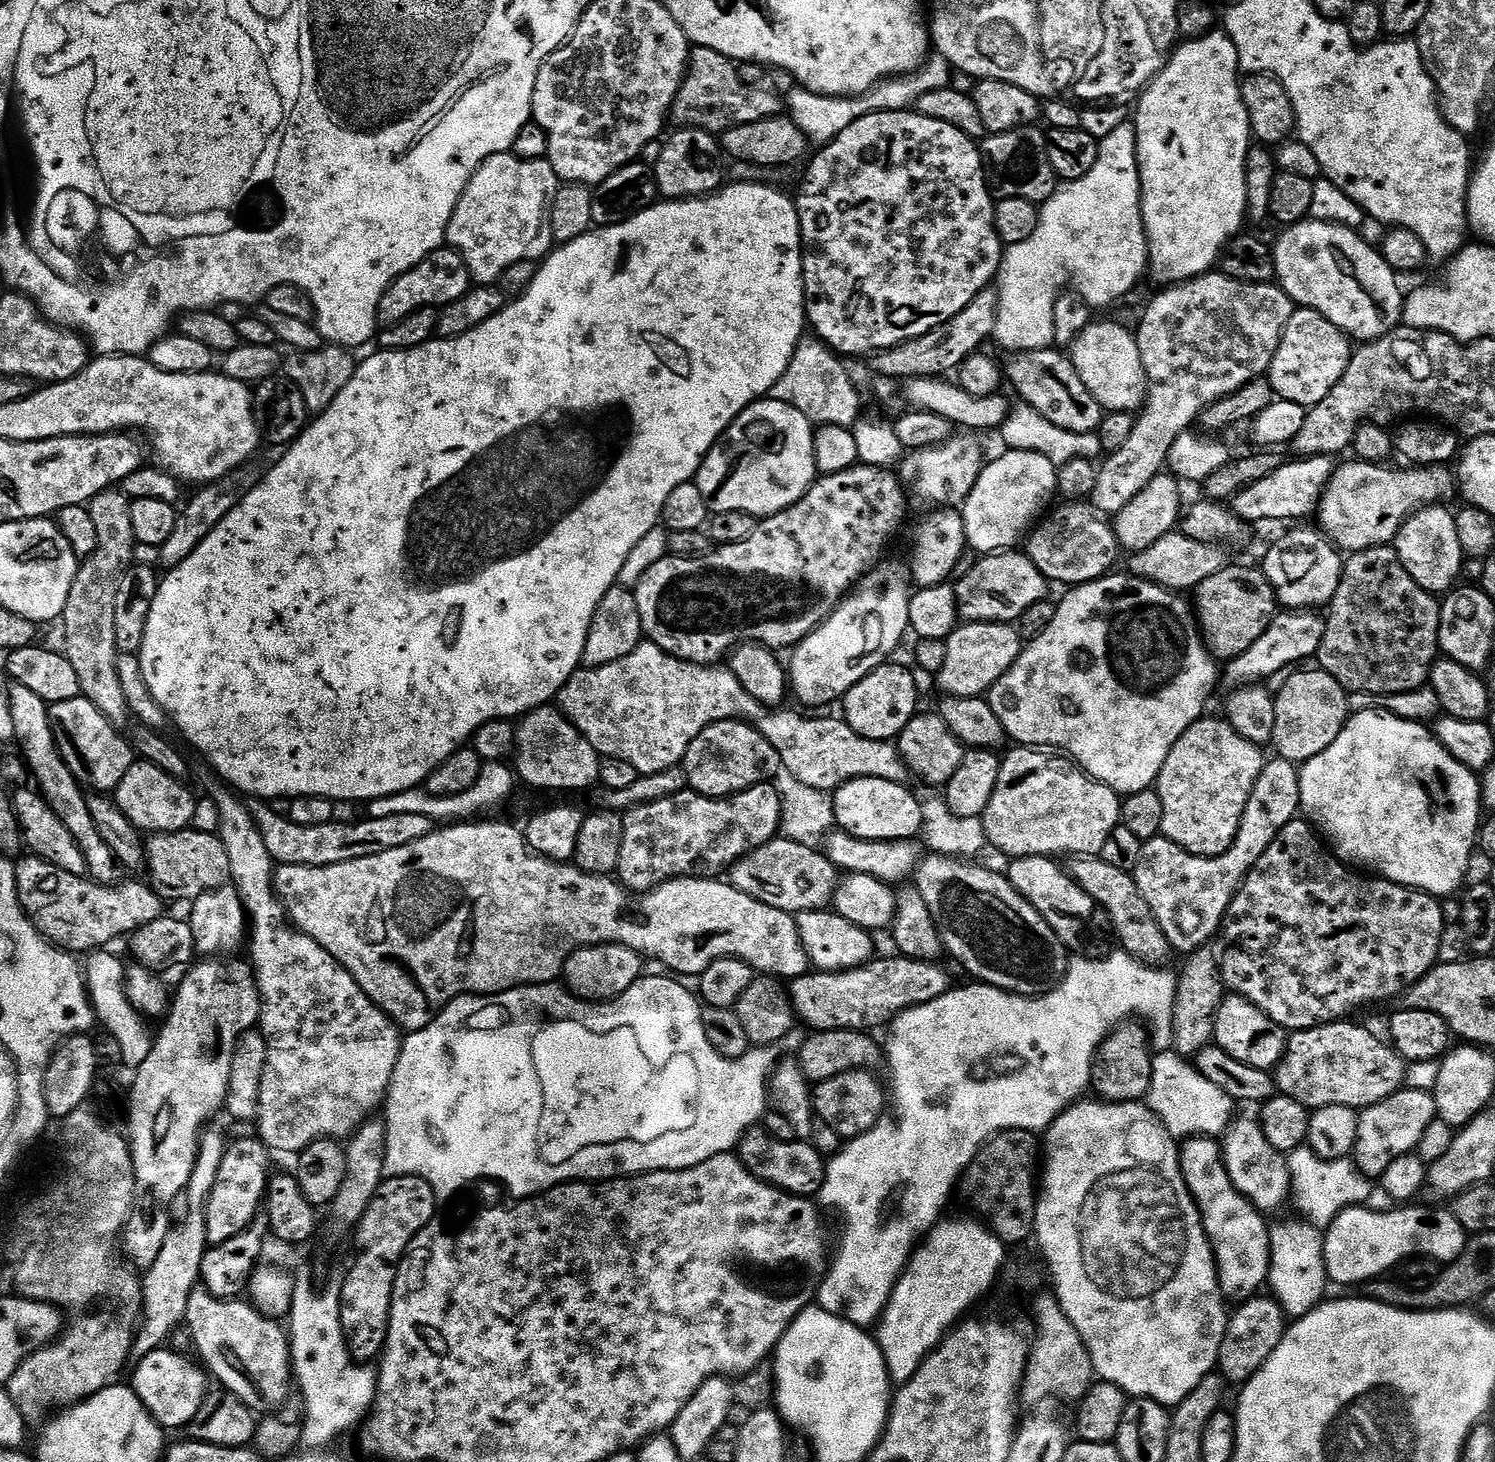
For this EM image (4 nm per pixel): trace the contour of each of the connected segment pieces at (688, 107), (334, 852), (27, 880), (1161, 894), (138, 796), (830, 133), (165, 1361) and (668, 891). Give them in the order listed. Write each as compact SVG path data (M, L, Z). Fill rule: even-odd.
M696 48L689 61L688 71L669 112L669 125L673 129L700 127L714 134L728 131L733 123L748 124L751 121L781 115L783 99L766 91L754 88L750 94L740 80L737 65L708 48Z
M257 800L250 806L252 817L266 844L267 853L277 865L297 864L310 868L334 866L363 856L401 848L421 840L426 835L425 819L414 814L366 818L361 824L308 824L303 828L302 825L276 814L271 808L271 805Z
M23 855L16 863L16 896L28 919L53 947L82 956L109 947L120 936L131 935L146 923L142 900L132 882L117 886L72 875L51 861Z
M1156 834L1153 840L1145 839L1140 850L1140 860L1134 871L1136 885L1138 890L1142 890L1142 898L1146 898L1146 906L1150 906L1150 910L1154 914L1154 918L1158 922L1158 926L1162 926L1162 934L1166 936L1170 942L1170 946L1177 953L1196 952L1215 932L1220 932L1222 925L1216 921L1218 910L1204 910L1200 908L1200 862L1203 856L1191 856L1185 852L1183 848L1164 839L1163 835ZM1180 922L1182 922L1182 932L1186 932L1188 936L1184 936L1184 940L1180 942Z
M133 761L130 770L122 778L114 792L114 803L122 811L125 819L131 827L139 833L153 836L166 833L183 832L191 827L190 822L196 814L195 800L184 790L185 785L165 774L160 767L154 766L148 761Z
M939 54L931 55L921 69L913 74L903 77L895 77L877 85L869 92L865 92L862 97L831 97L814 95L799 86L786 95L786 102L791 119L804 132L805 136L813 143L825 144L832 141L847 126L853 124L855 120L862 116L867 116L869 112L880 111L905 111L913 107L917 100L927 92L937 92L947 87L950 83L952 68L948 60Z
M154 1352L145 1358L142 1366L132 1381L132 1387L152 1419L168 1432L190 1425L197 1418L198 1408L203 1406L206 1398L205 1371L194 1368L186 1357L174 1352Z
M682 876L665 879L659 886L653 887L649 891L652 893L641 902L640 912L635 913L635 922L624 924L624 932L620 932L620 936L624 936L624 945L639 952L641 957L648 959L649 956L650 959L665 964L669 973L680 978L699 978L712 963L720 959L740 960L757 973L784 982L809 975L810 963L802 938L799 937L796 916L756 901L749 894L738 891L731 883L719 884L718 881L720 880L716 878Z

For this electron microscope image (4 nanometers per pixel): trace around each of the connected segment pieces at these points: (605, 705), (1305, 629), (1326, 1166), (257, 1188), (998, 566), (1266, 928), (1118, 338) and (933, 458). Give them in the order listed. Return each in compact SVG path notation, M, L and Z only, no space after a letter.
M641 642L629 656L618 662L610 662L601 668L578 670L561 690L558 704L569 723L587 738L601 757L628 763L641 777L656 776L675 764L677 767L692 742L711 724L723 720L739 720L755 726L772 743L773 750L780 756L781 765L794 766L798 782L814 790L831 793L847 780L858 778L886 778L902 784L910 776L895 743L867 740L840 718L815 720L812 716L799 716L796 712L767 712L768 708L753 699L727 667L688 664L647 642Z
M1282 612L1273 620L1271 626L1264 632L1262 638L1250 646L1250 650L1244 655L1240 655L1236 660L1228 665L1228 678L1236 684L1234 686L1244 686L1259 680L1260 677L1268 678L1274 675L1279 668L1286 668L1290 664L1296 664L1310 656L1315 657L1319 653L1322 634L1325 633L1325 619L1314 612Z
M1308 1146L1296 1148L1286 1159L1292 1178L1293 1197L1302 1207L1302 1212L1306 1215L1305 1221L1319 1232L1327 1231L1345 1209L1367 1203L1372 1194L1373 1183L1360 1175L1358 1167L1351 1159L1325 1162Z
M256 1136L244 1138L233 1145L231 1143L225 1149L216 1184L205 1207L209 1237L222 1238L228 1232L232 1233L232 1236L238 1236L257 1219L258 1208L260 1206L261 1209L267 1193L271 1173L270 1159L271 1152Z
M1009 550L985 555L954 584L959 615L980 616L978 623L1009 624L1024 616L1050 589L1049 581L1023 551Z
M1293 818L1288 821L1284 830L1276 835L1274 842L1270 842L1268 849L1258 858L1256 865L1252 867L1245 881L1240 886L1236 897L1240 900L1268 900L1268 920L1256 920L1256 928L1252 932L1292 932L1292 940L1300 944L1300 992L1308 992L1308 996L1300 996L1300 1004L1296 1008L1284 1008L1284 1012L1276 1012L1272 1019L1285 1030L1293 1033L1302 1032L1305 1029L1319 1028L1321 1025L1331 1025L1333 1022L1343 1021L1351 1012L1364 1008L1367 1004L1384 1004L1395 996L1403 997L1409 989L1415 987L1428 972L1437 966L1440 956L1440 943L1444 940L1444 912L1439 908L1435 899L1423 894L1412 894L1409 900L1388 900L1390 885L1383 878L1368 878L1372 880L1352 880L1341 861L1322 843L1321 837L1317 835L1311 824L1303 818Z
M1089 323L1070 348L1070 359L1086 390L1105 413L1136 414L1145 405L1145 375L1136 337L1116 324Z
M956 434L939 446L931 446L926 449L913 451L902 464L902 467L904 466L905 470L908 471L908 480L906 479L907 495L911 497L911 499L913 496L920 504L936 504L932 506L943 506L948 510L963 505L964 499L968 497L970 490L975 486L982 467L980 444L975 439L979 440L972 434Z

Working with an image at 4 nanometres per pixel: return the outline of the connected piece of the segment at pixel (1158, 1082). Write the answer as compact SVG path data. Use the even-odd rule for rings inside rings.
M1161 1049L1153 1057L1152 1066L1153 1075L1146 1102L1173 1139L1186 1140L1200 1135L1216 1138L1228 1130L1236 1102L1205 1079L1177 1050Z

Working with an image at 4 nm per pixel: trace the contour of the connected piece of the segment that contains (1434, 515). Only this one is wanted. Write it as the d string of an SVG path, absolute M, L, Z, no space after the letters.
M1425 506L1403 521L1394 537L1396 553L1410 578L1433 594L1446 591L1459 578L1464 564L1466 545L1459 540L1456 516L1448 510L1444 506Z

